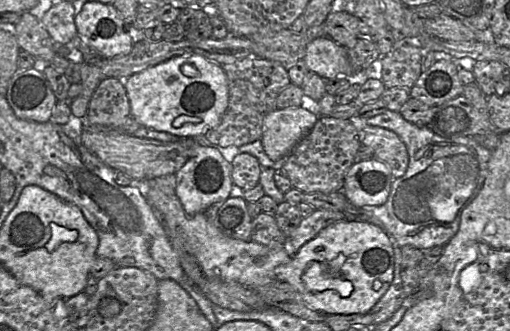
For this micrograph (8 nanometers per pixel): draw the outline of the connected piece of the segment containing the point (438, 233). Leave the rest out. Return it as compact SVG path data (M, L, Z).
M381 108L381 111L381 114L367 118L356 114L356 122L359 125L378 126L395 132L407 148L409 163L404 175L393 179L387 201L381 206L364 207L362 210L379 219L383 229L399 247L410 245L420 250L444 247L459 229L462 210L483 186L492 151L479 145L474 137L446 139L435 134L428 126L418 127L408 122L400 112L386 108Z

